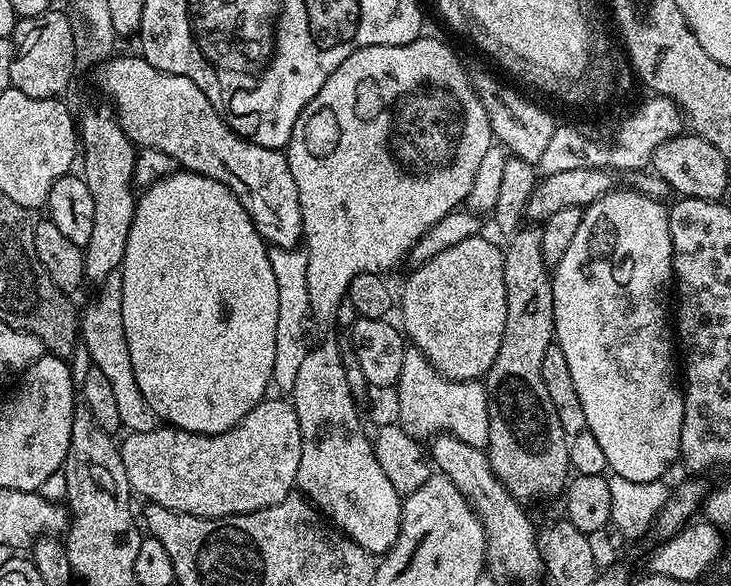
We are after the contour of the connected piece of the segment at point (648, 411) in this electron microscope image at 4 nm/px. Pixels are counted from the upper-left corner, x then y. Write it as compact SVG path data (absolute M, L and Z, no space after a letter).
M613 190L599 196L581 211L578 230L574 230L574 238L570 238L566 254L562 254L551 273L556 319L554 340L562 354L566 354L578 398L582 398L587 431L598 438L613 473L642 483L661 479L664 464L679 457L684 398L681 389L674 386L674 377L664 376L664 372L660 372L660 376L604 376L604 344L612 348L612 340L624 340L624 344L628 344L628 340L648 340L648 336L656 336L656 332L660 332L660 328L640 328L640 332L636 332L636 304L640 304L636 296L648 296L648 292L636 292L636 276L648 276L648 268L652 268L652 276L656 276L656 280L640 280L640 284L660 284L660 280L671 281L674 276L668 208L660 204L663 203L659 199L639 190Z

